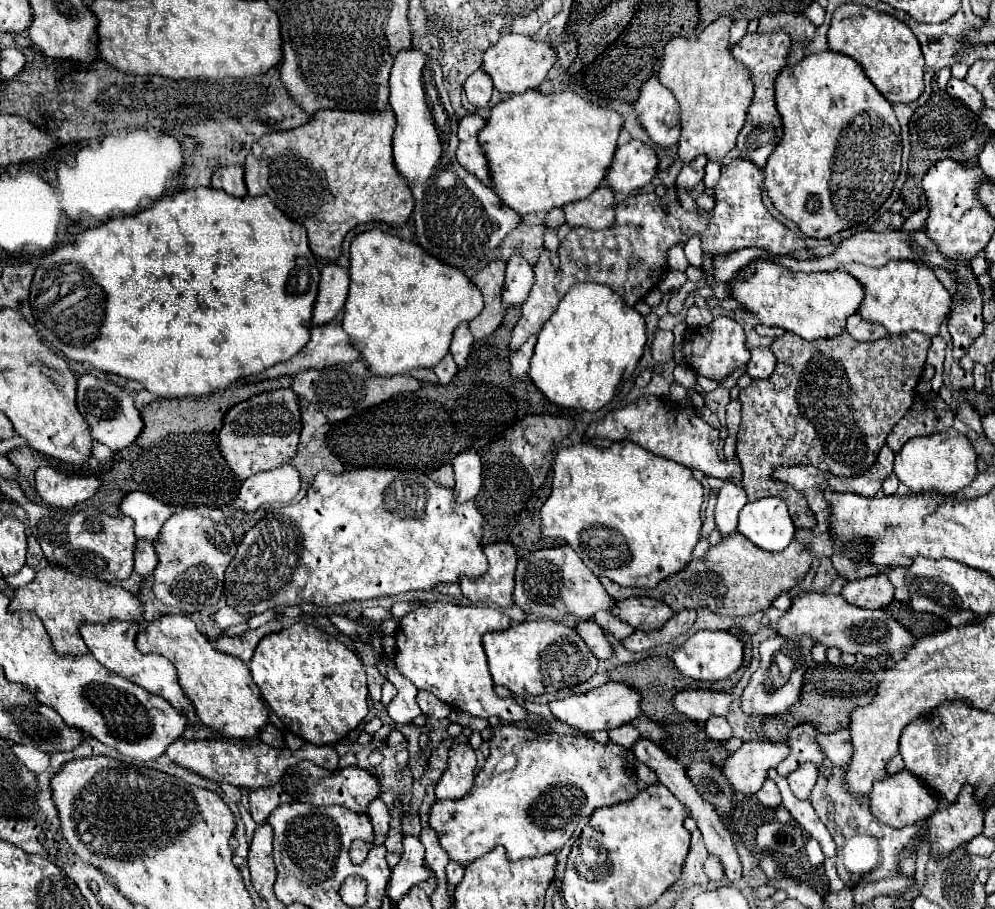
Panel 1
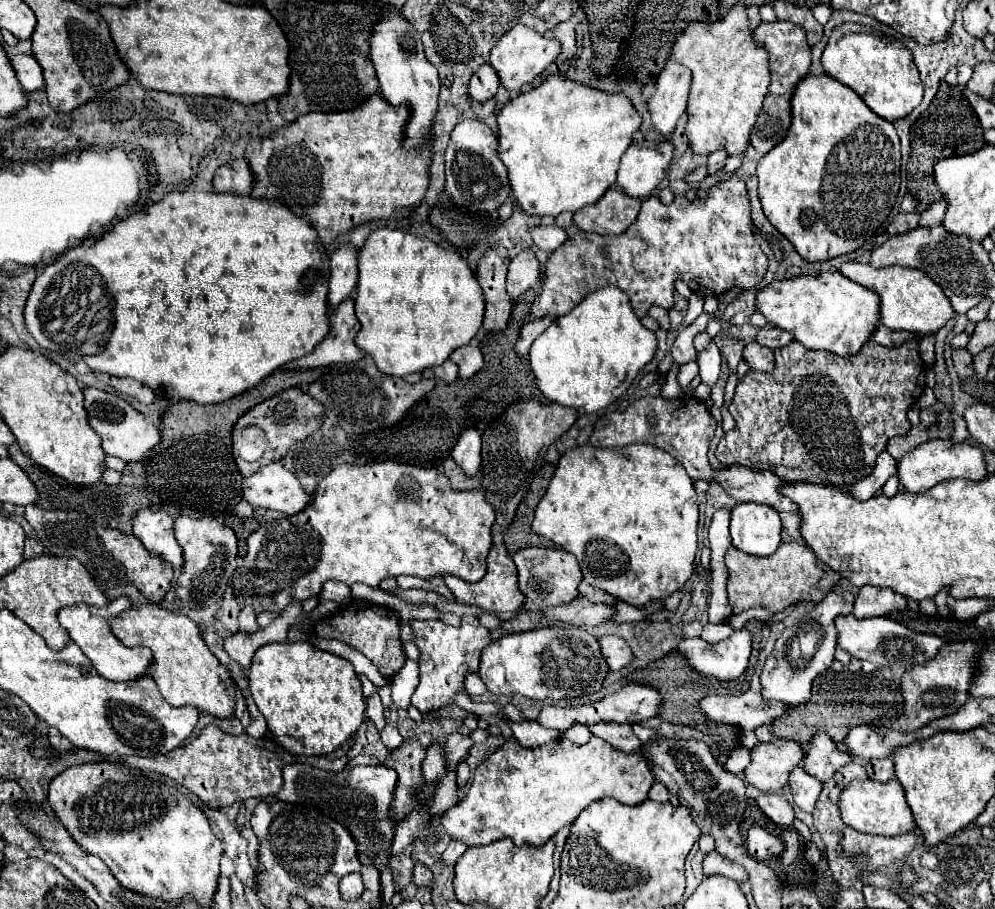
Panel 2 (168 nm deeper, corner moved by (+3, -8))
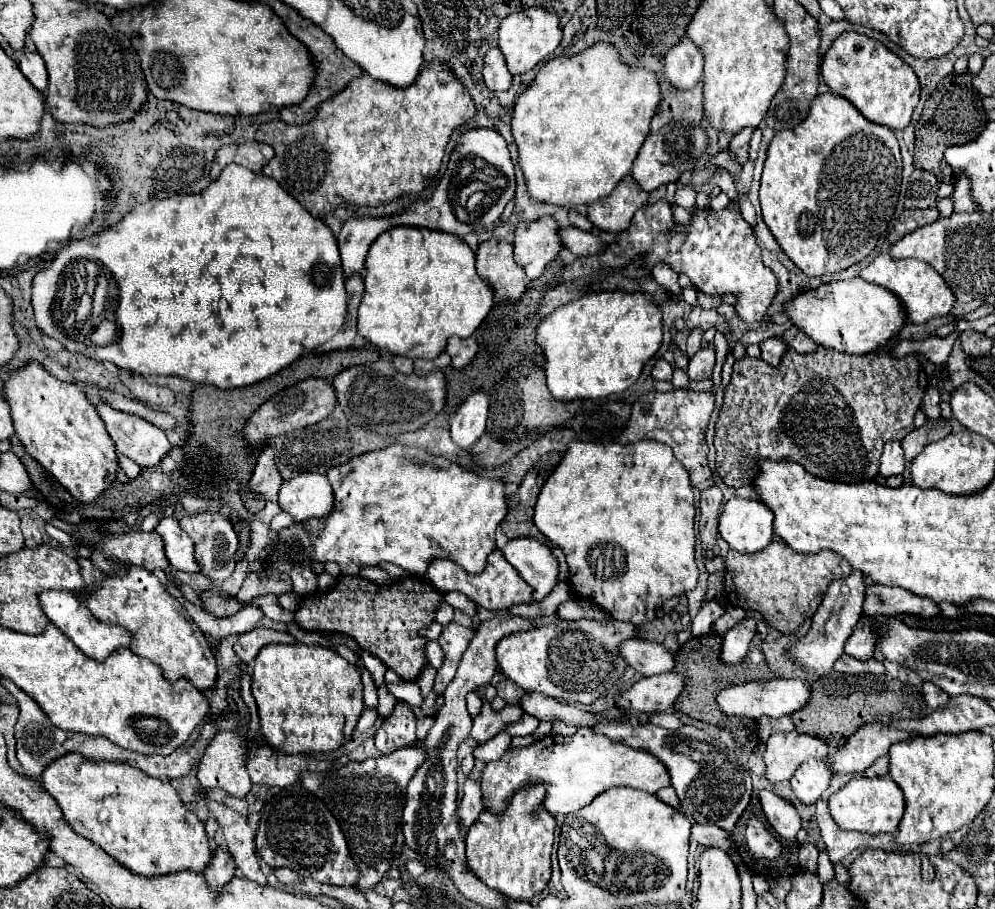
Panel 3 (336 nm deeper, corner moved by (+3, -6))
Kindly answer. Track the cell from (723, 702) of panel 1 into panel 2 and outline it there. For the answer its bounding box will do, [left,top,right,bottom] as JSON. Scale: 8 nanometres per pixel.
[699,693,787,731]

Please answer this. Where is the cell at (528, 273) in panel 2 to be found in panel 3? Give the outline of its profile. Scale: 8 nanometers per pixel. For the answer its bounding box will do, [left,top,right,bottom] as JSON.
[513,215,563,279]

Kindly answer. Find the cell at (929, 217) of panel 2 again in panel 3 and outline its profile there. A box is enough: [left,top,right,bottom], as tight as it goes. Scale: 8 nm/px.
[951,177,977,213]

